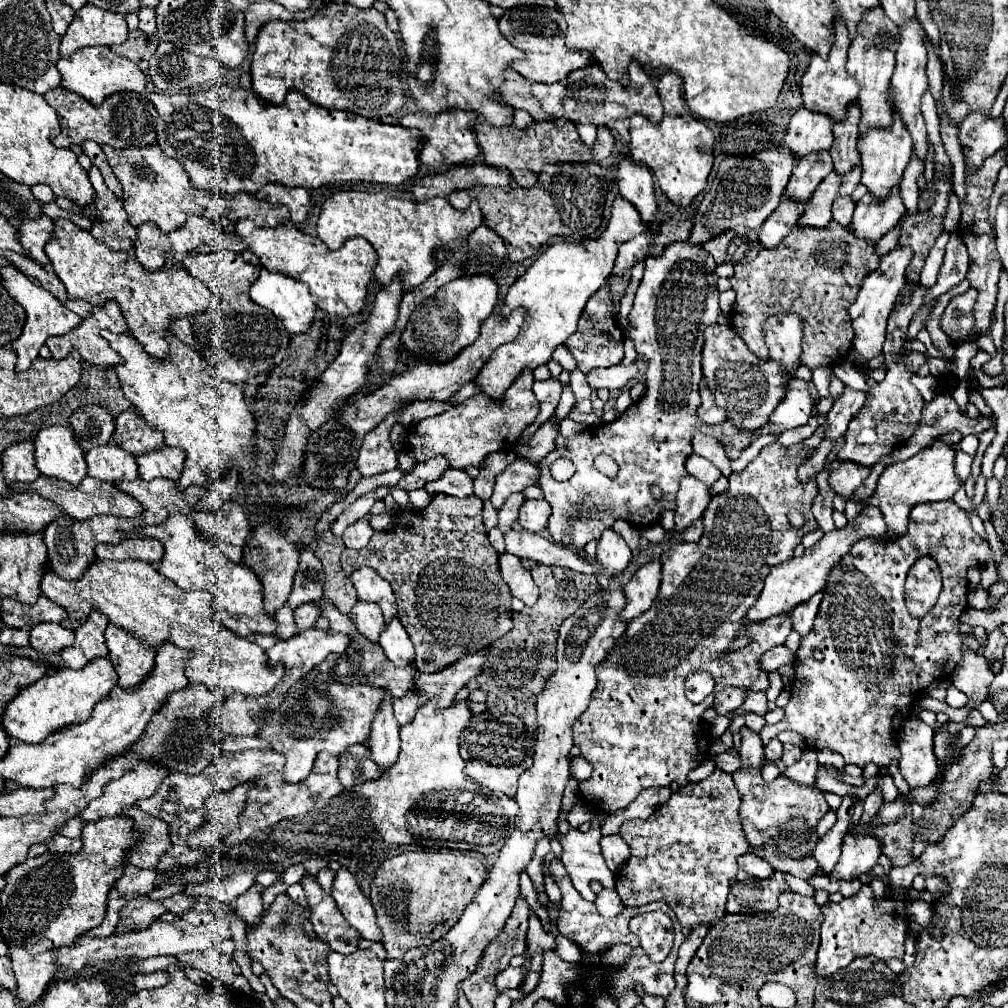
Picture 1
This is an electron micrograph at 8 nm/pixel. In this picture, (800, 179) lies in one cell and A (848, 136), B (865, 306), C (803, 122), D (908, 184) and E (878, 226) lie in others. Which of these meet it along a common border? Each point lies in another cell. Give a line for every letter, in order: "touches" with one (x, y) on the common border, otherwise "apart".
A: touches (831, 160)
B: apart
C: touches (811, 154)
D: apart
E: apart

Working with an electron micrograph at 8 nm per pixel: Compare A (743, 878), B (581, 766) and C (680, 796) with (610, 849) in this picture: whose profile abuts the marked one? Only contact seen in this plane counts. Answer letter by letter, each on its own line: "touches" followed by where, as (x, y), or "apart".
A: apart
B: apart
C: touches (628, 849)

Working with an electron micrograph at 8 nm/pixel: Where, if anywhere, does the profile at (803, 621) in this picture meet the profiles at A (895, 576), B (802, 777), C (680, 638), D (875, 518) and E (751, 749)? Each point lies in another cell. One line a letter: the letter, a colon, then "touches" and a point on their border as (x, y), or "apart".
A: touches (815, 616)
B: apart
C: touches (790, 622)
D: touches (806, 600)
E: apart

